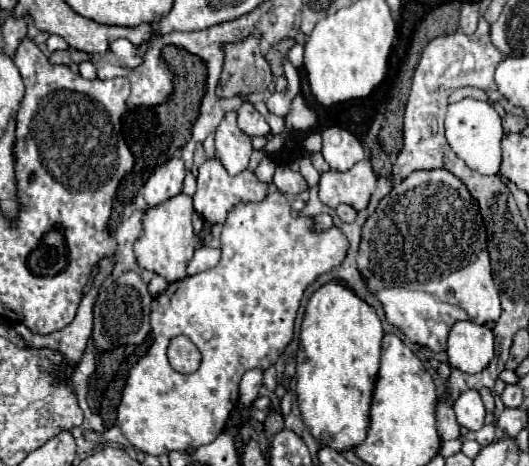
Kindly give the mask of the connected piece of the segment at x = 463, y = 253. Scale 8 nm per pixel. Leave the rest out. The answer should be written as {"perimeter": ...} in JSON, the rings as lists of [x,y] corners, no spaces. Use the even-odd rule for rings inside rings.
{"perimeter":[[[445,169],[415,171],[379,201],[377,211],[363,225],[363,237],[357,251],[357,269],[367,283],[367,289],[383,305],[387,321],[401,329],[409,343],[427,347],[435,353],[445,351],[449,331],[459,319],[463,319],[463,313],[465,319],[471,319],[479,325],[493,323],[501,315],[499,295],[493,287],[485,225],[479,205],[469,195],[467,187]],[[423,293],[431,295],[435,303],[425,303]]]}

